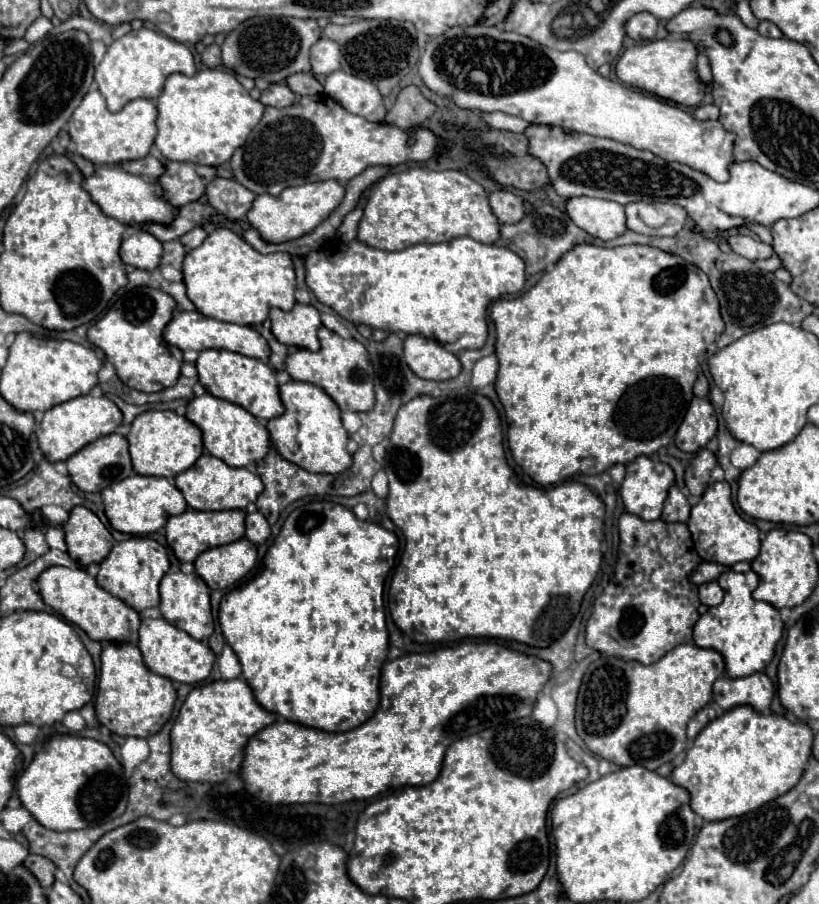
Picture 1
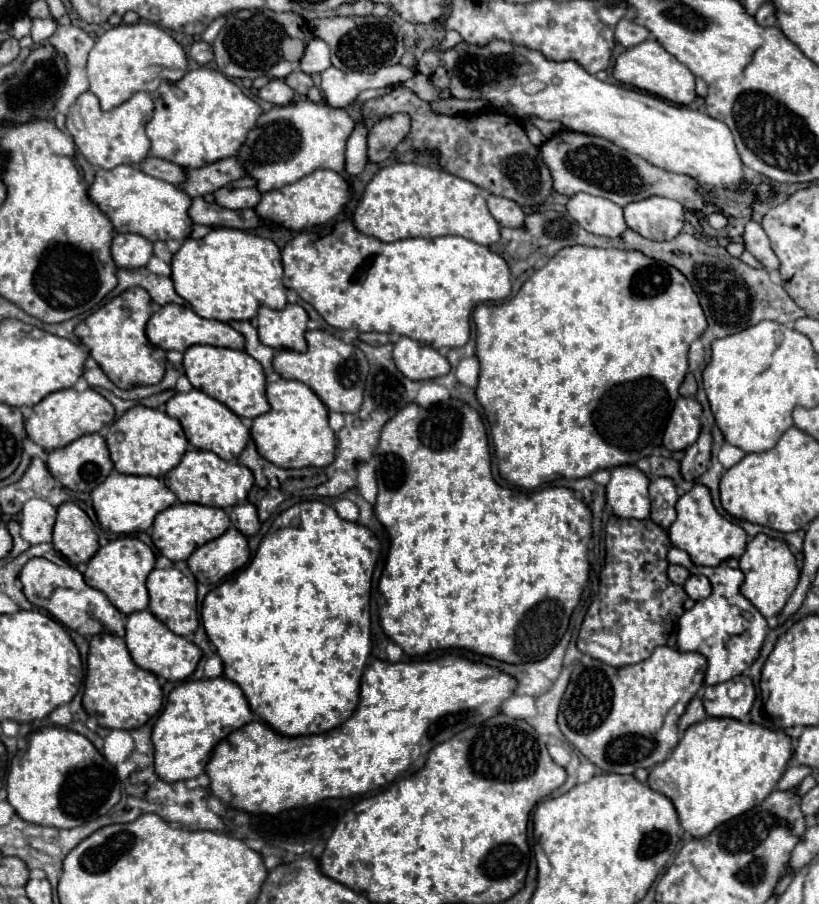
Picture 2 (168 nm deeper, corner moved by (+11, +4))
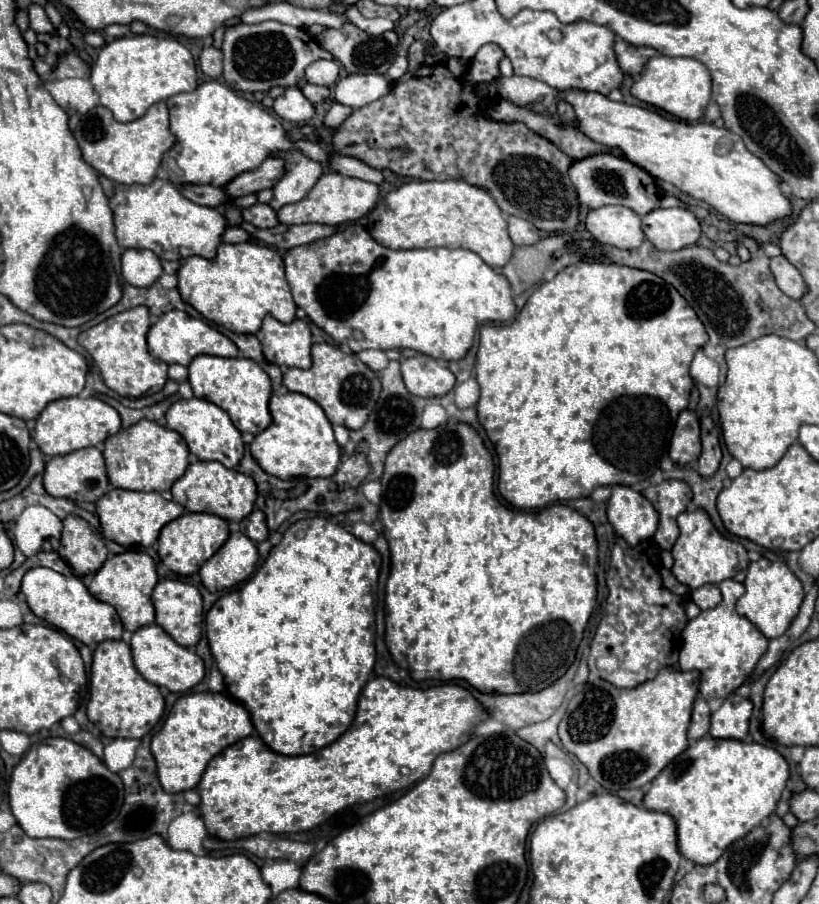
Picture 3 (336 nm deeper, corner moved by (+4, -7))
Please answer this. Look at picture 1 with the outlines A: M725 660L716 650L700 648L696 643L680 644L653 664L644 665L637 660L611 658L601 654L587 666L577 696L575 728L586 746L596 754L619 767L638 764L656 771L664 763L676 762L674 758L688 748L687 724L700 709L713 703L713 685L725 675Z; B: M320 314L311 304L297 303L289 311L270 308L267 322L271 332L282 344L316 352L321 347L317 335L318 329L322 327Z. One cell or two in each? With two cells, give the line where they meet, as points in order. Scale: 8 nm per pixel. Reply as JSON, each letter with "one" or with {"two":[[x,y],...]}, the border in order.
{"A":"one","B":"one"}

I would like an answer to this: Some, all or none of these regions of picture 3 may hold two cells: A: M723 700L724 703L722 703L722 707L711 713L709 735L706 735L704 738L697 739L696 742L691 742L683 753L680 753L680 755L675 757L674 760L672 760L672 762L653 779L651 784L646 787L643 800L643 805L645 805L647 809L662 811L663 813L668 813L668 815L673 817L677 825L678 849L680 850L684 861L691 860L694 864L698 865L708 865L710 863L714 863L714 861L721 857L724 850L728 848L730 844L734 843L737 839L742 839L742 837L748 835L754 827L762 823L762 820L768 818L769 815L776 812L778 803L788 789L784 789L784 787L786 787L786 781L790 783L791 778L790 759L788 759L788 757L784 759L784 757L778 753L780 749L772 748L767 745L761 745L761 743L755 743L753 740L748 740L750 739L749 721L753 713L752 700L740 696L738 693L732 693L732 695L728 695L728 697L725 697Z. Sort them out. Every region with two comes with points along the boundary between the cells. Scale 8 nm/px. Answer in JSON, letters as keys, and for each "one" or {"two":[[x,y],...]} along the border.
{"A":{"two":[[709,735],[717,738],[747,740]]}}

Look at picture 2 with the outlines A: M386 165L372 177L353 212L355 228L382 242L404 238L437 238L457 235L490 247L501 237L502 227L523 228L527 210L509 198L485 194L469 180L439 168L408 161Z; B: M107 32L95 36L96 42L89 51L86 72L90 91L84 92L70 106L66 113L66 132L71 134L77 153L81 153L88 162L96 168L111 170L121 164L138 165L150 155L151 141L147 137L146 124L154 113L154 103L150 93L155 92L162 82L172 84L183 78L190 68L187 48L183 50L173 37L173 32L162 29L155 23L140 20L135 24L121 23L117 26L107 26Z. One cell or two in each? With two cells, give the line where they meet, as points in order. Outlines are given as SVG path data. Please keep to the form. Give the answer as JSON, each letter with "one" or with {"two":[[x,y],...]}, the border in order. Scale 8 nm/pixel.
{"A":{"two":[[486,196],[485,201],[488,211],[501,227]]},"B":{"two":[[90,90],[100,106],[106,110],[129,99],[137,91],[147,91],[149,93]]}}

